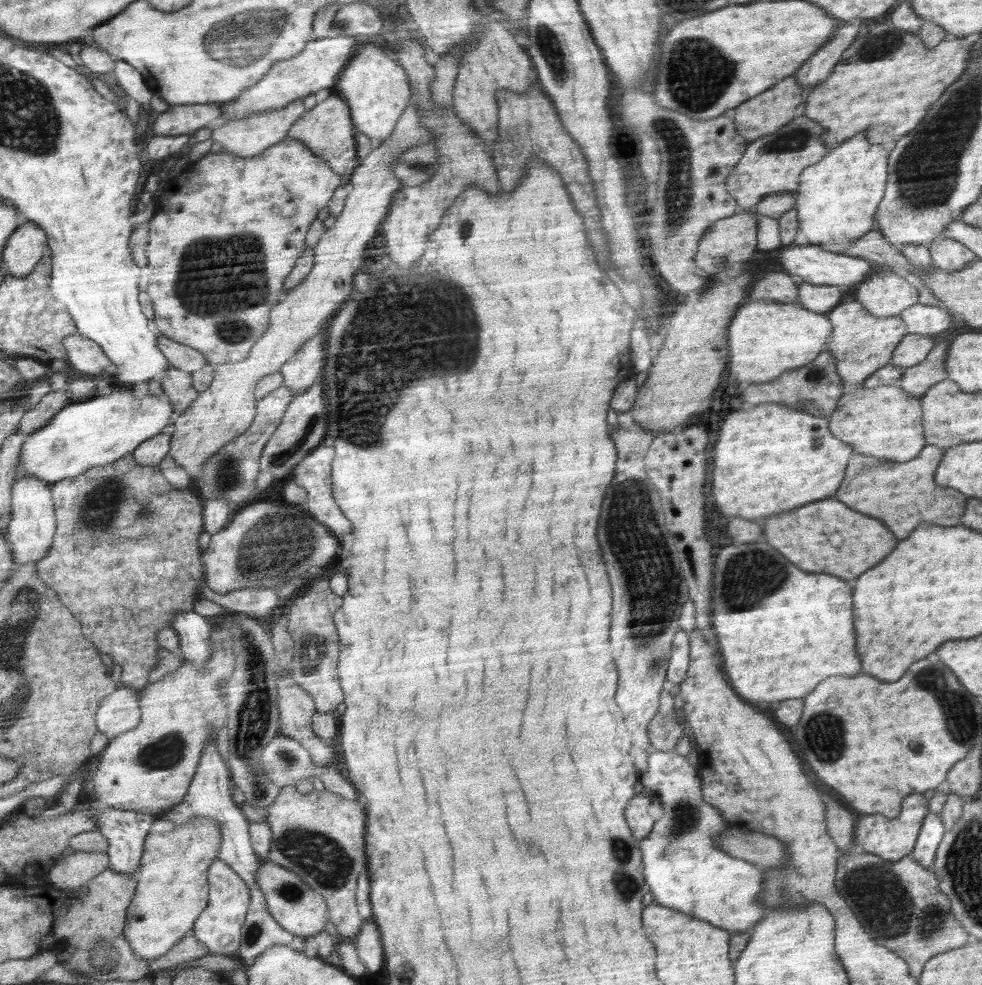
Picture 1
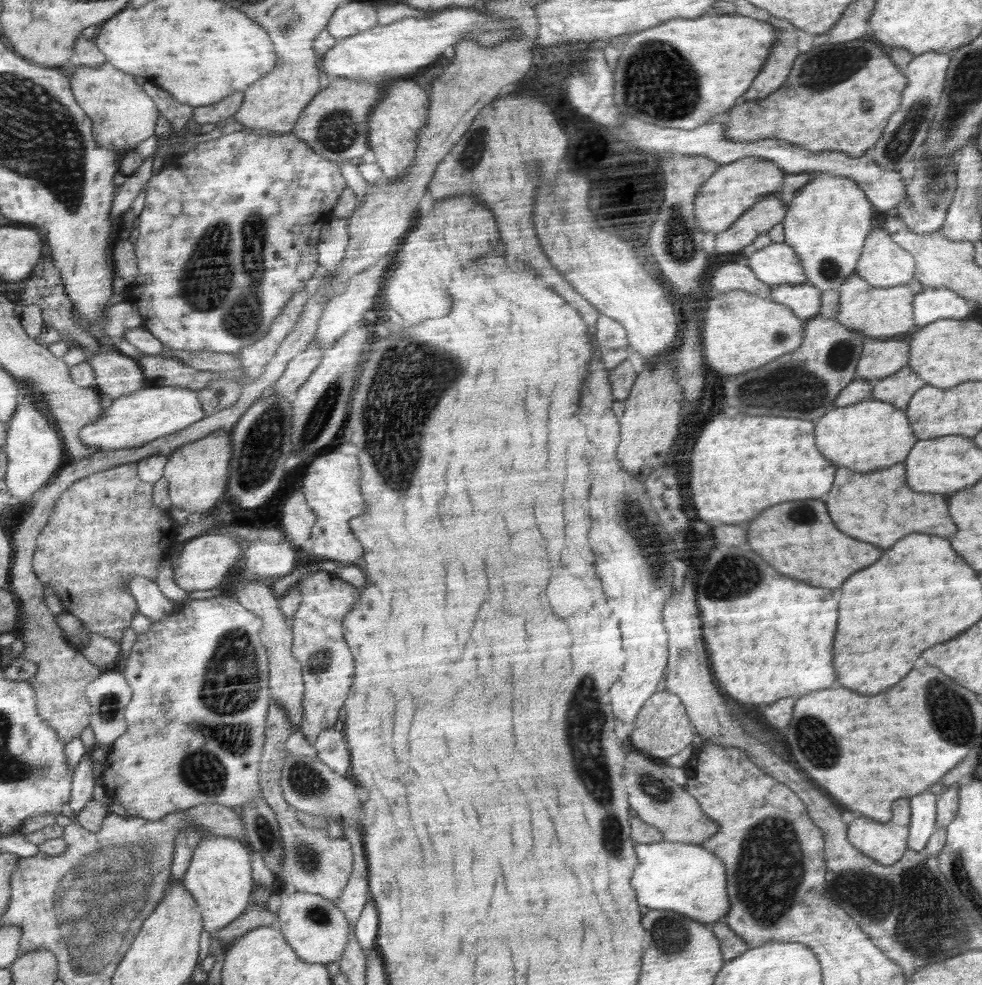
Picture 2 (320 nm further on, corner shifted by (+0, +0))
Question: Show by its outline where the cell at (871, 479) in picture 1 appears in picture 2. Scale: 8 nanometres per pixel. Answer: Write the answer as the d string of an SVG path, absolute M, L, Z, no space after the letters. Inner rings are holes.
M904 464L866 474L858 474L858 472L852 472L844 467L839 467L838 470L840 470L840 474L836 474L836 486L832 486L832 494L828 494L828 498L824 498L824 502L828 502L828 510L832 510L832 520L836 522L836 526L840 526L840 530L844 530L844 534L852 534L852 538L860 538L864 542L884 546L884 550L886 550L894 542L898 542L902 536L912 534L912 532L936 534L940 538L946 538L956 532L956 526L954 526L952 518L948 516L944 496L912 492L906 486ZM886 510L898 510L898 514L890 512L890 518L898 516L898 520L894 524L890 522L888 514L886 514L886 518L880 516L880 512L886 512Z

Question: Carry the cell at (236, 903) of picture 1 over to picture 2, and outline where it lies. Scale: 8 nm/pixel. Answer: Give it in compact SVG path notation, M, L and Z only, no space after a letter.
M229 837L204 840L194 852L183 878L185 889L199 903L203 912L204 930L217 931L231 925L244 915L254 886L250 876L250 852L240 841Z

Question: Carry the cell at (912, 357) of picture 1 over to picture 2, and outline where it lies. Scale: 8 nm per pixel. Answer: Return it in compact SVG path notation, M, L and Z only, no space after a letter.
M868 339L855 376L858 379L883 379L898 373L911 361L910 342L906 340Z

